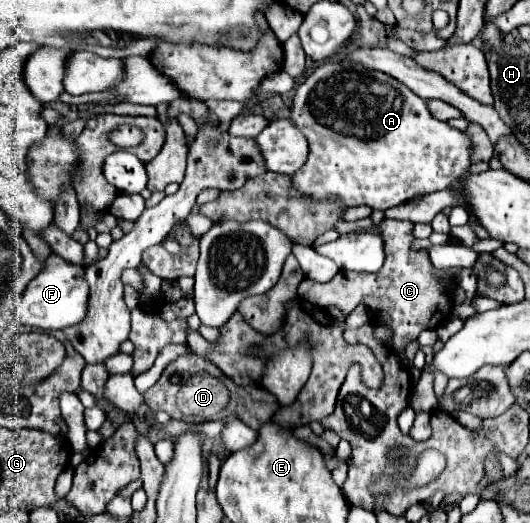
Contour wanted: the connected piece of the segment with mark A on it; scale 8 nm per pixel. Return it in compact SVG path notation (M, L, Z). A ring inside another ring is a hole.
M333 61L319 65L295 91L289 119L309 141L307 163L291 175L293 187L317 201L337 197L345 209L367 205L375 209L389 209L401 205L417 195L447 189L453 177L469 169L469 139L463 131L449 127L429 115L427 103L413 95L397 79L371 71L349 61Z

